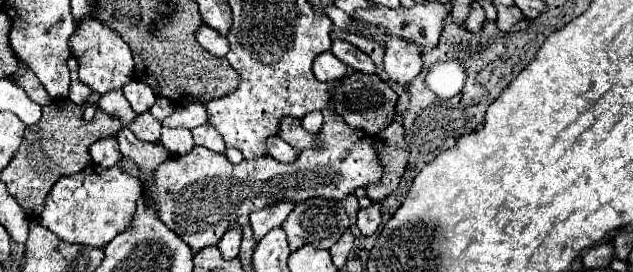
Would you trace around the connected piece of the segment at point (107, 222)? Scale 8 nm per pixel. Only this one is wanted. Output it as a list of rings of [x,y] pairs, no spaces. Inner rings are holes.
[[[89,165],[87,169],[61,177],[45,199],[45,209],[39,223],[53,231],[65,243],[89,247],[105,247],[115,235],[123,233],[135,215],[135,203],[141,197],[139,179],[125,173],[119,165],[111,169]]]

